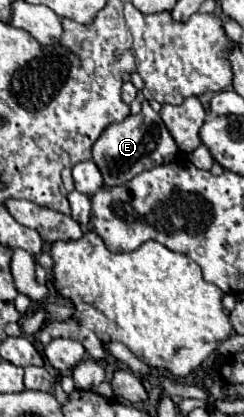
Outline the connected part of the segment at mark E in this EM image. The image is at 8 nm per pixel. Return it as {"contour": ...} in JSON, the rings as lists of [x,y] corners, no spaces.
{"contour":[[[148,101],[142,103],[142,111],[138,115],[128,115],[124,121],[108,125],[108,129],[104,129],[104,133],[92,145],[92,159],[104,177],[104,187],[122,185],[136,177],[140,171],[174,161],[176,155],[178,155],[176,141],[172,139],[164,121],[150,107]]]}

